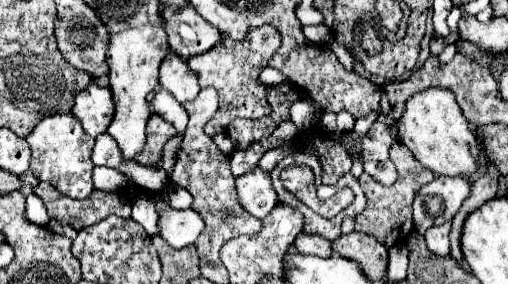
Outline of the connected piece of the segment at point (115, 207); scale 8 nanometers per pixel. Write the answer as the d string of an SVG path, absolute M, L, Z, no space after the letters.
M39 183L33 189L33 193L41 195L51 219L71 225L77 231L95 225L109 215L119 215L123 219L131 217L131 201L117 191L109 193L109 191L93 189L87 199L79 201L57 193L57 189L53 189L51 185Z

